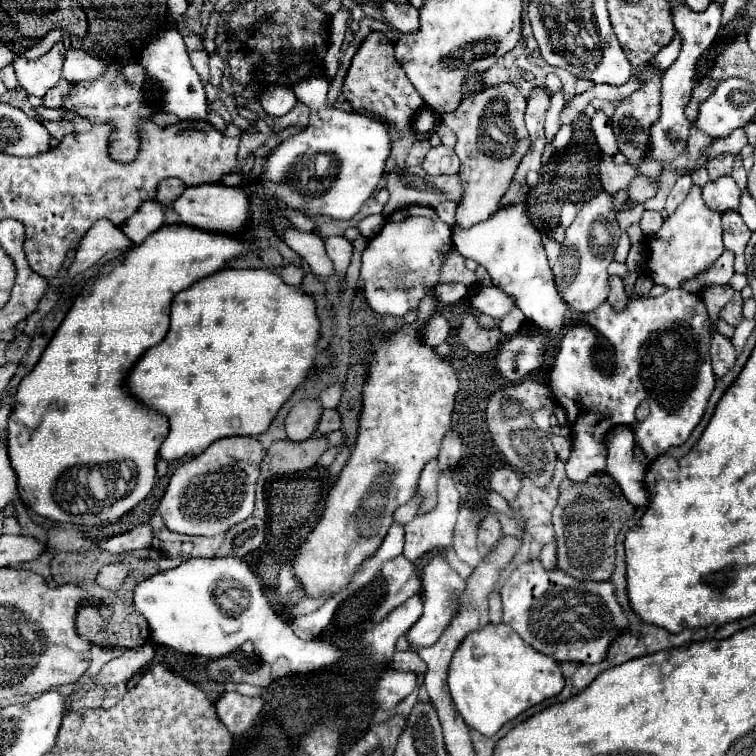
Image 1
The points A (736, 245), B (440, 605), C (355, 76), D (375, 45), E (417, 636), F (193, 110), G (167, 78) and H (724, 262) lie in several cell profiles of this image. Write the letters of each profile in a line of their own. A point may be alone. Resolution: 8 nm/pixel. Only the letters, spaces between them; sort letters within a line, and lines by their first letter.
A
B E
C D
F G
H

